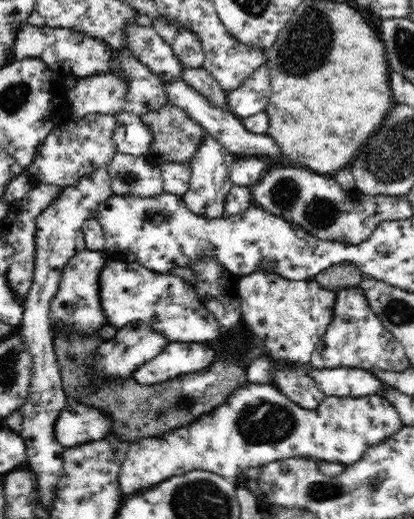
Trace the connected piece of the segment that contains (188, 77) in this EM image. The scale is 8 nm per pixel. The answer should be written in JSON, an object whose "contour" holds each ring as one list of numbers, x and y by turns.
{"contour":[[183,66,183,81,195,89,195,91,198,91,199,94,203,95,209,102,223,109,228,108,226,97,228,92,203,67,189,68]]}

